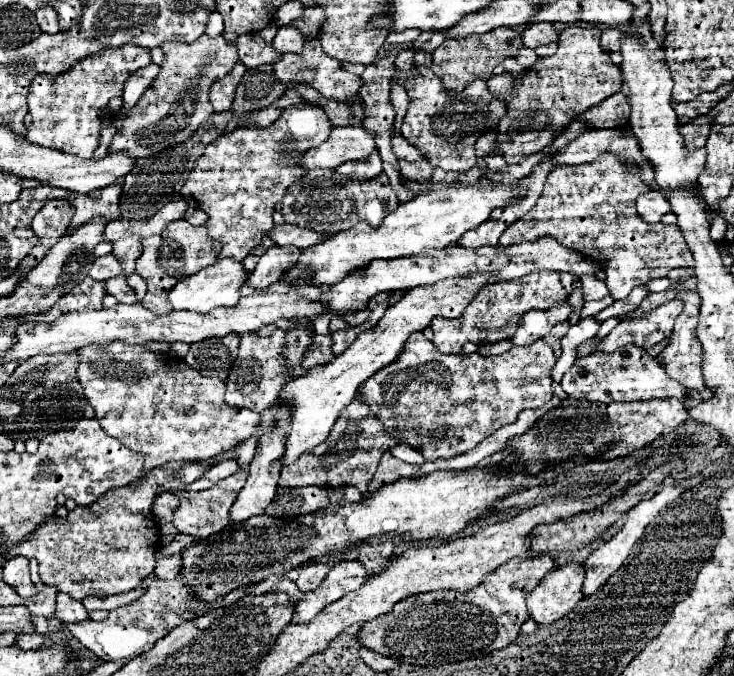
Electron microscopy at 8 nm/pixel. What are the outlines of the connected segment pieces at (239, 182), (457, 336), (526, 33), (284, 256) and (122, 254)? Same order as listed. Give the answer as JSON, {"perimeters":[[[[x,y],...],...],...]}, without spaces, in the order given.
{"perimeters":[[[[299,103],[299,105],[291,105],[283,109],[281,117],[265,129],[237,127],[233,133],[221,135],[217,141],[205,147],[205,153],[197,159],[195,169],[189,173],[177,199],[193,199],[197,201],[199,209],[209,213],[209,221],[207,221],[209,233],[213,239],[219,239],[219,243],[223,245],[219,259],[229,257],[233,261],[243,261],[245,255],[259,245],[261,237],[273,227],[271,213],[275,205],[281,201],[281,197],[285,195],[285,189],[306,173],[299,165],[295,165],[297,163],[295,159],[303,155],[307,149],[319,147],[323,141],[327,141],[331,131],[333,131],[333,125],[319,105]]],[[[535,271],[535,273],[529,273],[521,279],[499,281],[497,291],[493,291],[491,285],[485,285],[475,293],[471,303],[461,313],[461,317],[447,319],[443,315],[437,315],[431,321],[433,343],[437,345],[437,349],[441,353],[453,353],[455,355],[455,353],[461,353],[461,347],[467,341],[497,343],[497,341],[503,341],[503,339],[511,339],[517,331],[519,321],[523,319],[523,315],[527,311],[531,311],[531,309],[549,309],[557,301],[567,299],[567,295],[569,293],[563,289],[563,285],[559,281],[559,273],[555,273],[555,271]]],[[[529,23],[523,31],[521,31],[521,41],[525,47],[539,47],[545,45],[549,41],[557,41],[559,33],[553,29],[551,23]]],[[[269,247],[265,255],[259,257],[255,271],[249,275],[249,285],[265,289],[271,283],[279,281],[279,277],[299,261],[299,247]]],[[[127,235],[113,243],[113,255],[123,263],[123,275],[131,275],[135,271],[135,259],[141,255],[141,249],[143,245],[139,235]]]]}

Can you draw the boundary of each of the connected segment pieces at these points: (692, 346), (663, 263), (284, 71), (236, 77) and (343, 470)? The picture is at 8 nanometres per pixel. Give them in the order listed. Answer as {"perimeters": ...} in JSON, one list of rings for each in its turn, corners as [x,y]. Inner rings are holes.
{"perimeters":[[[[681,281],[671,283],[671,289],[675,291],[677,299],[683,301],[685,309],[679,315],[679,319],[675,321],[675,327],[673,327],[673,331],[669,335],[669,345],[661,351],[659,359],[661,359],[661,365],[667,365],[667,375],[671,379],[679,381],[681,385],[685,385],[689,389],[703,391],[705,383],[703,383],[703,377],[701,377],[701,345],[699,345],[699,339],[695,337],[695,325],[697,325],[697,313],[699,313],[699,295],[695,291],[683,289]]],[[[601,153],[593,163],[583,165],[555,165],[545,181],[543,195],[539,197],[537,205],[519,221],[515,221],[503,235],[499,245],[517,245],[523,241],[535,241],[543,235],[553,237],[557,243],[567,245],[569,249],[575,249],[577,253],[583,253],[583,257],[591,257],[599,267],[603,267],[607,279],[607,289],[613,299],[623,299],[631,293],[633,287],[643,285],[647,279],[665,277],[669,269],[673,267],[693,267],[691,251],[687,249],[687,243],[679,231],[677,225],[665,225],[665,223],[645,223],[637,209],[635,199],[639,193],[647,193],[651,187],[641,181],[639,177],[639,165],[629,163],[625,159],[619,159],[615,153]]],[[[307,39],[303,53],[287,53],[283,55],[283,59],[275,65],[275,75],[279,77],[279,81],[283,83],[309,83],[313,85],[323,97],[333,97],[339,101],[349,101],[355,93],[359,93],[361,87],[361,77],[349,73],[339,59],[329,57],[327,53],[323,53],[319,39]]],[[[239,61],[237,65],[237,71],[235,73],[229,73],[225,75],[223,79],[217,79],[213,85],[211,85],[211,91],[209,91],[209,101],[213,105],[213,109],[217,113],[221,111],[227,111],[231,107],[231,101],[233,101],[233,95],[235,95],[235,89],[245,73],[245,65]],[[241,71],[241,73],[239,73]]],[[[357,395],[354,400],[341,411],[333,425],[325,443],[317,445],[309,453],[303,453],[289,469],[281,469],[279,487],[303,487],[303,485],[317,485],[323,489],[335,487],[357,487],[365,499],[369,499],[367,485],[373,479],[377,463],[387,447],[395,447],[399,441],[383,429],[379,417],[370,413],[365,399]]]]}

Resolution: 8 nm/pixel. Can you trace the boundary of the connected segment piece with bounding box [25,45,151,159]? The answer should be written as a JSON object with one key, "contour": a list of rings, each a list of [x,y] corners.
{"contour":[[[139,45],[105,47],[101,53],[89,55],[77,61],[71,69],[47,75],[37,75],[29,85],[29,113],[33,117],[27,139],[41,147],[53,147],[63,153],[73,153],[83,159],[91,159],[99,145],[101,119],[99,113],[105,111],[113,97],[123,95],[125,81],[141,67],[151,65],[151,53]]]}

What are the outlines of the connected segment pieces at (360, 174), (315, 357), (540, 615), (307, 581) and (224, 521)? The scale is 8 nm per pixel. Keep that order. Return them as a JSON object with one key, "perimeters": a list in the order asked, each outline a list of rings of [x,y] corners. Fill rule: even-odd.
{"perimeters":[[[[375,149],[371,153],[371,157],[367,157],[365,161],[347,161],[343,165],[339,165],[335,169],[337,173],[343,173],[351,179],[357,179],[357,181],[365,181],[365,179],[371,179],[371,177],[377,177],[379,171],[383,171],[383,161],[379,157],[379,151]]],[[[315,335],[313,337],[313,343],[309,347],[309,351],[305,353],[303,357],[303,367],[305,369],[311,369],[315,365],[321,365],[321,363],[327,363],[329,359],[333,359],[335,355],[331,353],[331,337],[329,335]]],[[[567,563],[559,569],[553,569],[547,573],[547,577],[539,583],[539,587],[535,587],[529,595],[527,595],[527,607],[531,617],[539,623],[539,625],[547,625],[553,623],[557,619],[561,619],[565,613],[569,613],[581,599],[583,599],[583,579],[585,579],[585,567],[581,563]]],[[[309,563],[309,565],[303,565],[299,569],[299,577],[297,577],[297,587],[301,591],[311,591],[311,589],[317,589],[319,583],[323,581],[323,577],[327,575],[327,565],[321,565],[321,563]]],[[[233,473],[231,477],[219,481],[217,485],[213,485],[211,489],[205,491],[175,491],[175,495],[179,497],[179,507],[173,511],[173,525],[187,535],[195,535],[195,537],[207,537],[211,533],[221,531],[223,527],[229,525],[229,509],[239,493],[239,489],[245,485],[247,473]]]]}

